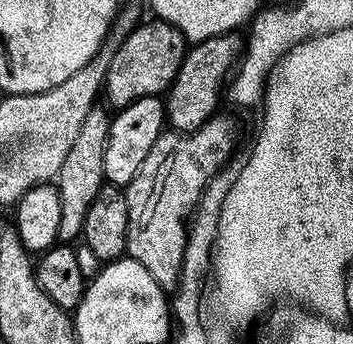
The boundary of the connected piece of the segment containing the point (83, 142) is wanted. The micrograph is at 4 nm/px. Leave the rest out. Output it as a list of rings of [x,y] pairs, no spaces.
[[[95,107],[88,111],[84,123],[80,126],[80,135],[76,135],[76,143],[68,150],[68,156],[60,166],[56,184],[62,194],[62,218],[58,241],[62,243],[73,242],[84,227],[84,215],[88,215],[88,207],[92,207],[92,199],[96,199],[96,191],[106,181],[104,175],[104,151],[108,143],[111,114],[105,108]]]

